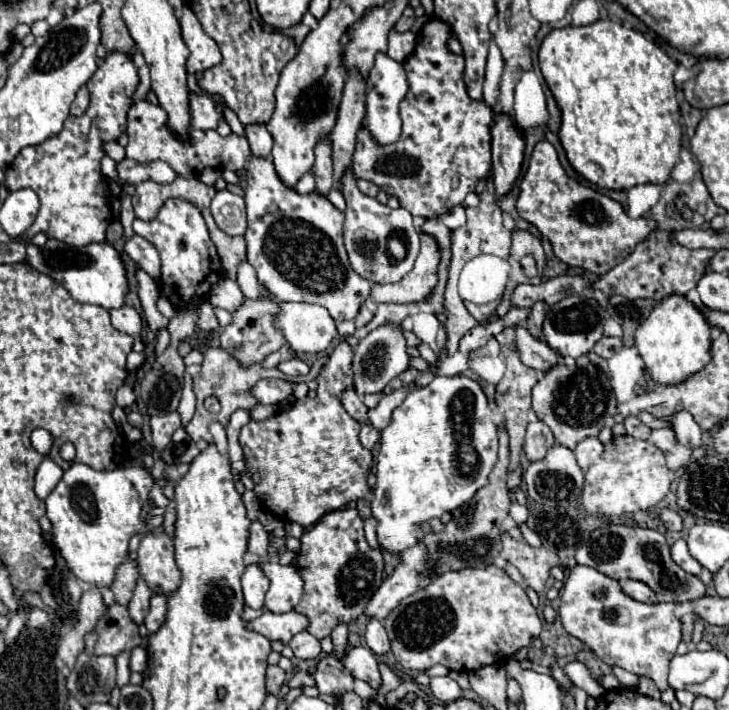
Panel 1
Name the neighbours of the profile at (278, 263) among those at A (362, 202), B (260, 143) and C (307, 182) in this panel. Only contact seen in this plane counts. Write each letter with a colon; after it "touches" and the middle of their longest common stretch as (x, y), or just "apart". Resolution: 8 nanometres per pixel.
A: touches (347, 253)
B: touches (260, 156)
C: touches (303, 194)

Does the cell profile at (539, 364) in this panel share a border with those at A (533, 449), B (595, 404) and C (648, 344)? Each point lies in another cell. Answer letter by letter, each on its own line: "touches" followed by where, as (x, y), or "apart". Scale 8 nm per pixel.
A: apart
B: touches (552, 366)
C: apart

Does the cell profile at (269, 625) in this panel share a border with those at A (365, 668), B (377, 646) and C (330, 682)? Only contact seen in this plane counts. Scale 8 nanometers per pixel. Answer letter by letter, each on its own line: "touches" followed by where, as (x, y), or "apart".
A: apart
B: apart
C: apart

